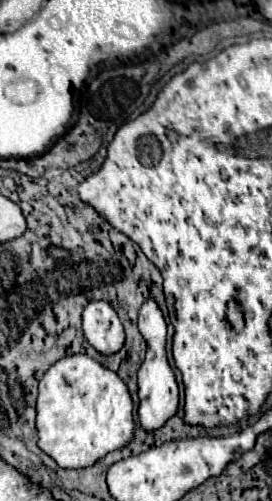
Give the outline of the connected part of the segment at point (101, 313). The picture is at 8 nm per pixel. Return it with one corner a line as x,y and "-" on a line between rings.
89,302
83,308
83,332
89,344
101,354
115,354
125,342
117,312
107,302

